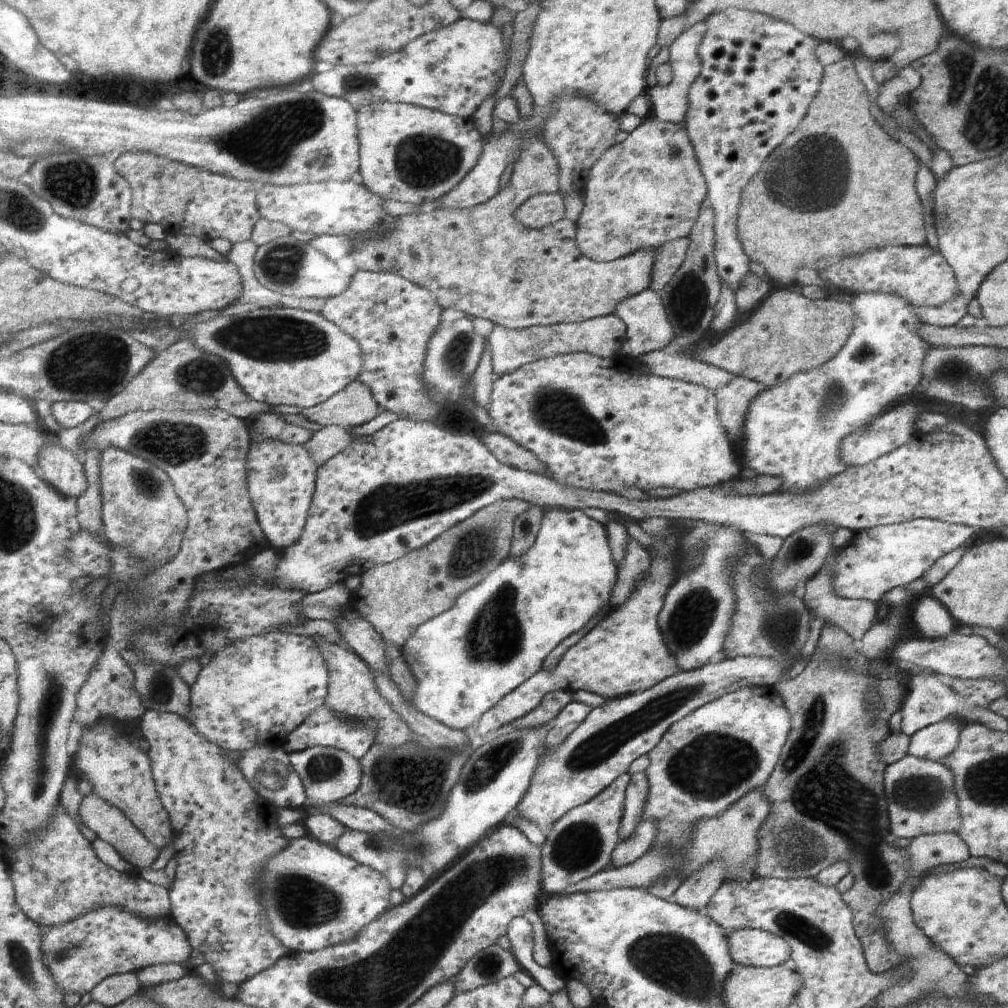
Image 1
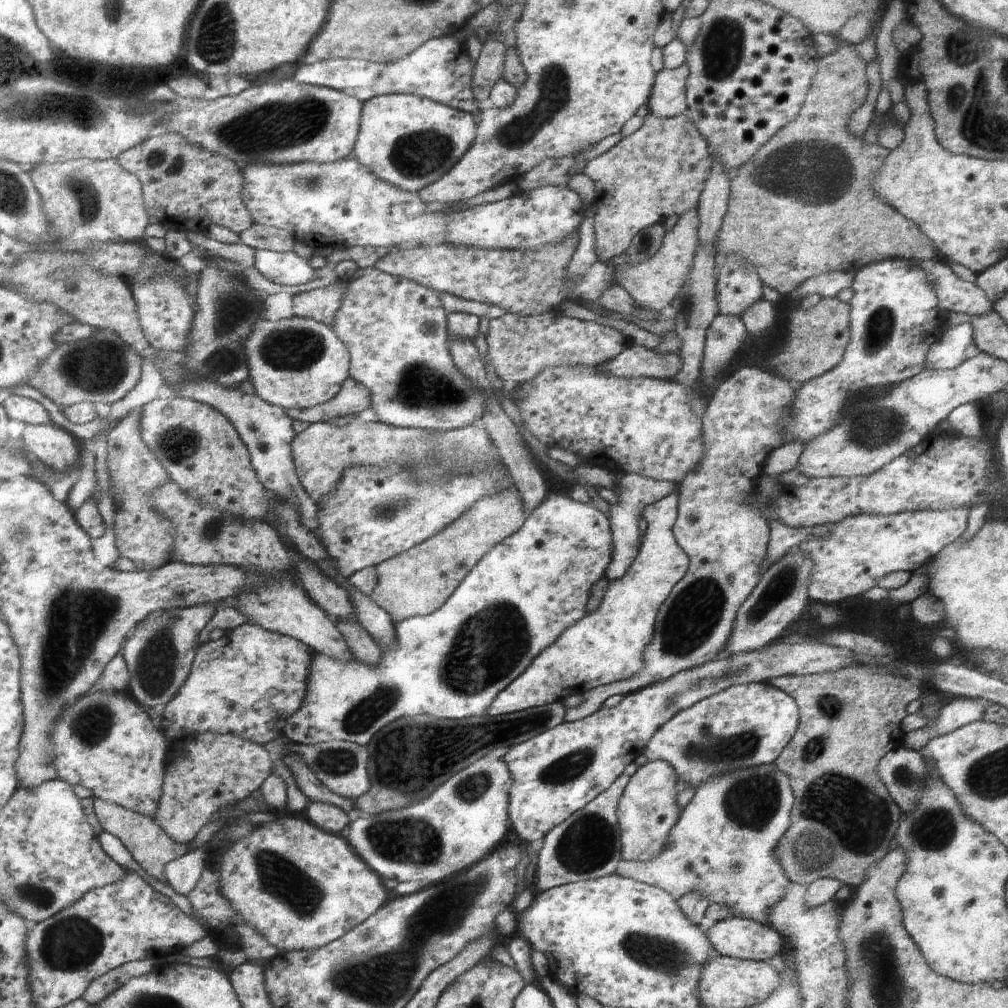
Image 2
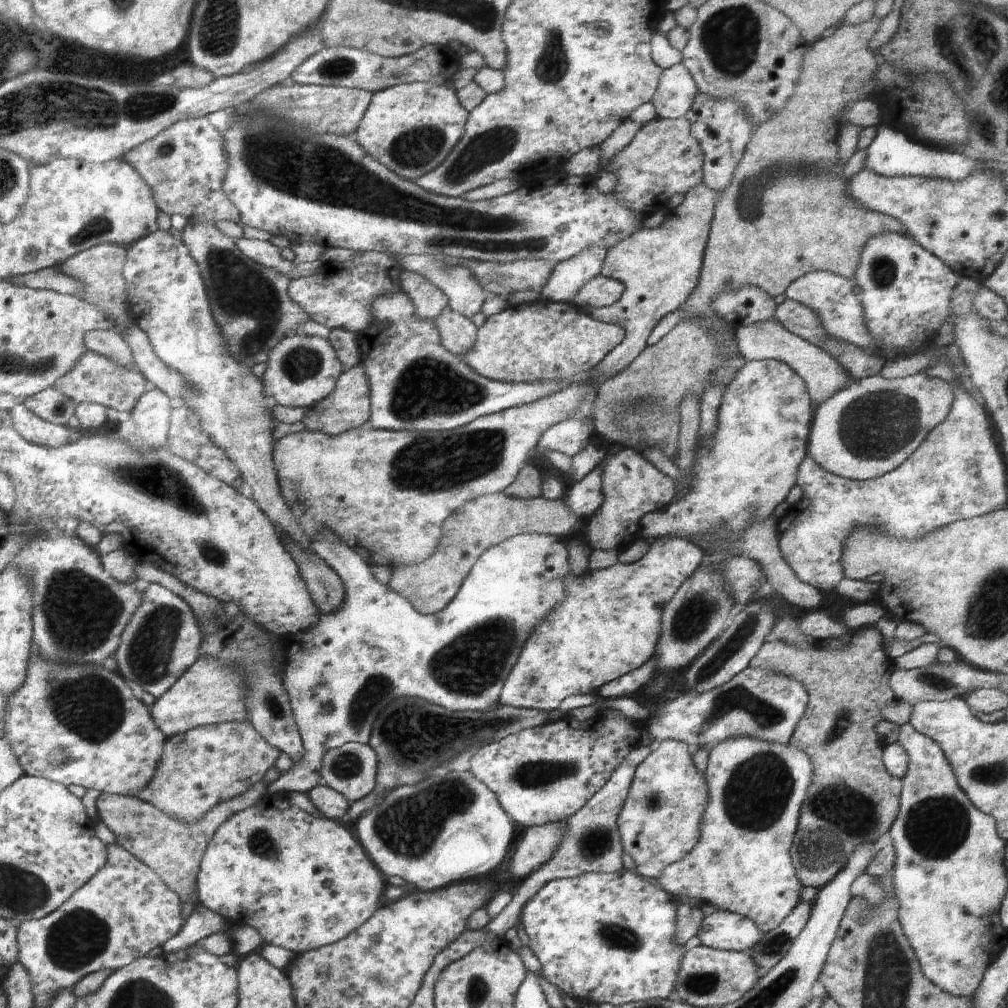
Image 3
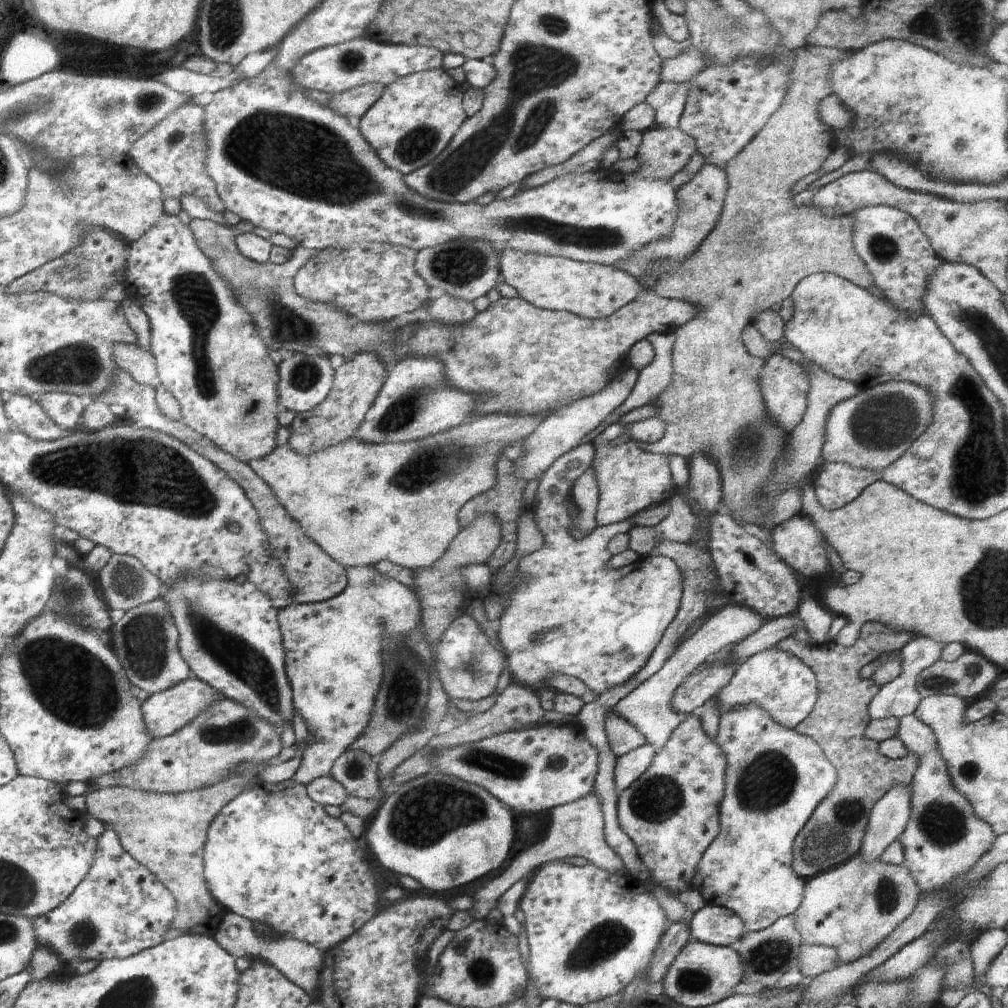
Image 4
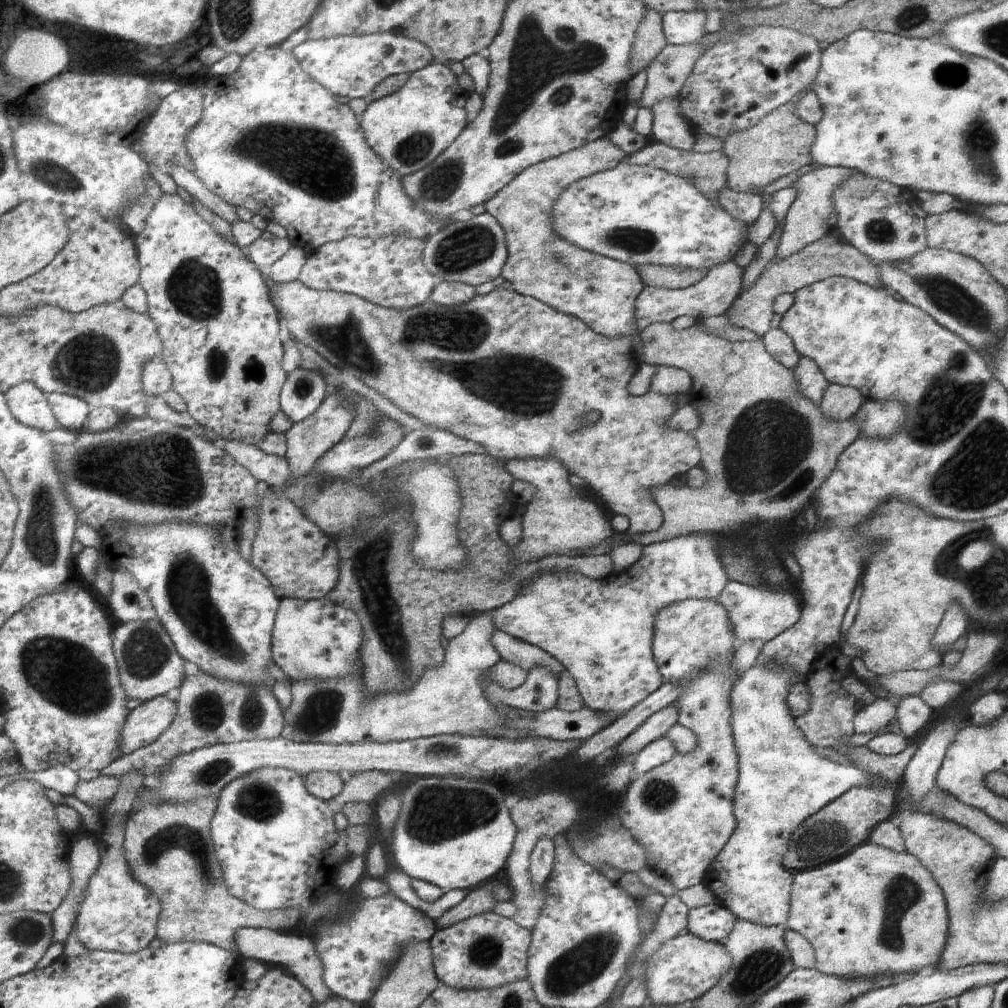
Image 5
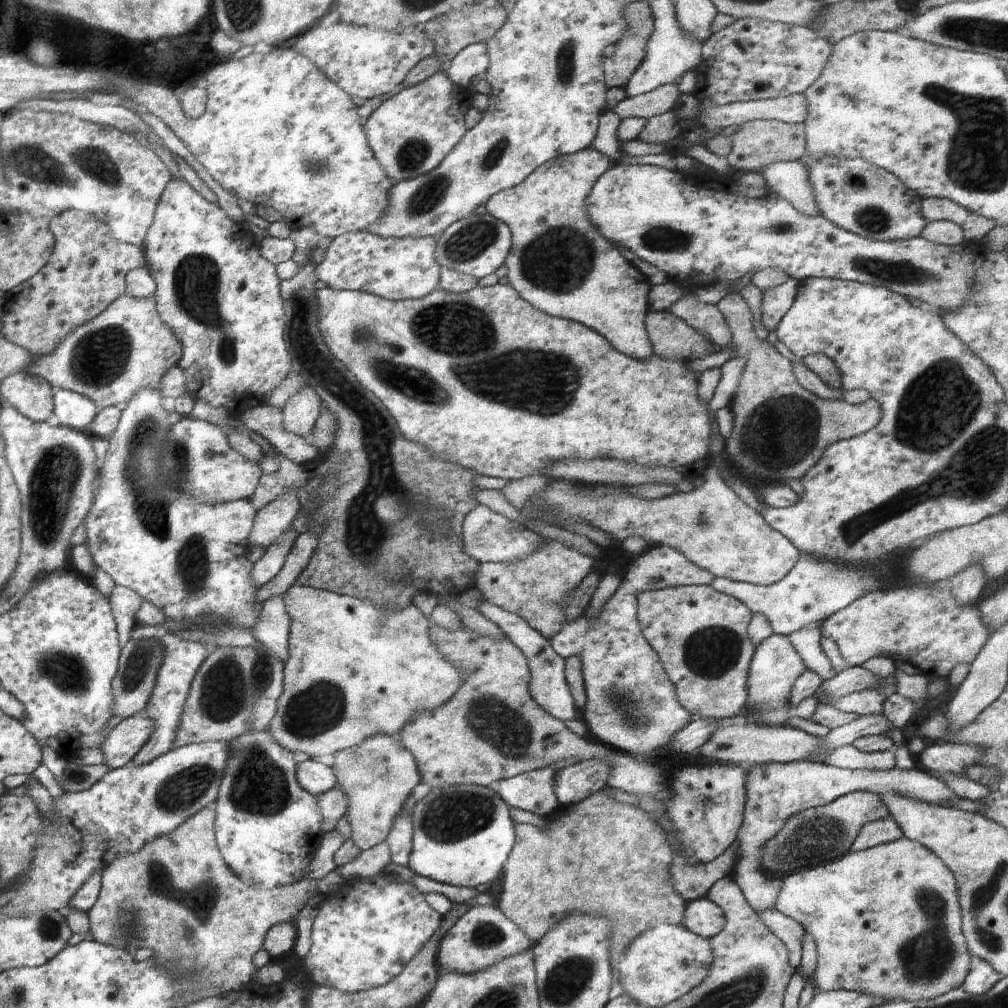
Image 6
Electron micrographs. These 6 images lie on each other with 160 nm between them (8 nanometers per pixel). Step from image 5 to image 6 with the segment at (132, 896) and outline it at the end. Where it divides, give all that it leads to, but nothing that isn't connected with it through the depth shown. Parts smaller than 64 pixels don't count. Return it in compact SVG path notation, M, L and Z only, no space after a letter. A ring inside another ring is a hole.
M160 633L158 636L162 646L166 647L163 663L160 672L157 674L156 686L153 688L153 694L150 697L149 704L141 715L149 716L156 722L156 729L152 736L146 741L141 752L130 762L131 766L145 765L152 762L155 758L162 756L166 751L172 748L174 735L180 715L183 711L183 704L189 691L189 686L197 668L203 663L203 660L209 654L211 648L200 642L186 641L182 638L176 638L176 635L170 633Z

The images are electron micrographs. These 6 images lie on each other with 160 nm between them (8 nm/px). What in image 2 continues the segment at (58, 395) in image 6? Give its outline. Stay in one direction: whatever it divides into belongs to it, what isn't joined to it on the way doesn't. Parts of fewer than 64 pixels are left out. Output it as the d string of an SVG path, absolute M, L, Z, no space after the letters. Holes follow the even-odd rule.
M10 395L1 405L5 408L15 428L23 424L47 425L52 423L46 408L31 398Z

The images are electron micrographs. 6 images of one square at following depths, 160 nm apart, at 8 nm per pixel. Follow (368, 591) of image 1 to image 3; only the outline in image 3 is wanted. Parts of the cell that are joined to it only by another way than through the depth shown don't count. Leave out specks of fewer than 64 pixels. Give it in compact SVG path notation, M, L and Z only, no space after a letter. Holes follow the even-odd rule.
M502 493L490 494L466 502L445 522L445 536L441 546L426 562L393 568L389 586L408 598L422 615L441 613L461 592L477 562L486 550L520 534L550 534L560 537L570 535L570 530L583 527L583 519L566 508L564 500L538 497L526 502Z

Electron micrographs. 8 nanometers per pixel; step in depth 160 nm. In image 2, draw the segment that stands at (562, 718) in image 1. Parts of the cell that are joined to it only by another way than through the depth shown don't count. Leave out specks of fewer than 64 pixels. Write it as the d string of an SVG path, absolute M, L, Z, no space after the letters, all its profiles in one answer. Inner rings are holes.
M749 364L740 365L736 372L732 372L725 380L723 380L712 394L712 398L709 400L708 409L705 412L704 424L702 425L702 438L705 442L705 461L699 466L699 470L694 471L686 477L684 481L678 484L678 493L680 494L680 504L678 509L678 518L676 524L673 526L673 534L676 536L678 546L684 550L689 556L689 567L686 574L682 577L680 582L674 585L674 588L670 591L668 598L660 605L654 627L654 634L652 640L645 646L643 650L644 666L640 673L636 673L629 679L624 679L620 682L598 685L596 689L590 689L588 692L583 693L585 702L575 707L568 707L565 710L563 718L564 723L571 723L574 721L582 720L591 714L594 714L604 701L613 694L622 694L623 696L628 693L632 693L638 689L644 689L655 682L668 680L670 677L676 676L683 670L692 669L698 665L704 665L708 661L713 661L719 658L721 652L725 650L726 645L729 644L729 638L733 634L733 626L736 624L737 614L741 610L741 606L748 600L750 593L761 582L761 574L767 569L766 566L766 553L768 553L769 540L771 532L769 530L769 522L761 514L761 511L757 508L756 504L756 490L759 488L760 474L766 466L766 460L770 457L774 449L777 449L780 445L784 444L782 433L783 420L789 415L789 404L793 401L793 394L795 390L789 385L781 376L769 373L759 367L750 367ZM754 497L755 502L750 503L749 498Z

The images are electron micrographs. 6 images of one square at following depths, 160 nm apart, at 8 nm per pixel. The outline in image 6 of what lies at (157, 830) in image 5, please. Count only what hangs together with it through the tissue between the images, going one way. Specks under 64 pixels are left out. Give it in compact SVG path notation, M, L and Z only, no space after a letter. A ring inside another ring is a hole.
M211 805L190 817L172 833L150 841L140 852L116 857L102 870L97 901L87 912L92 940L122 949L130 946L134 949L141 946L152 948L152 959L162 962L167 976L174 979L184 973L198 971L199 990L194 994L196 1000L208 994L236 992L246 984L251 984L257 969L252 957L262 949L268 930L278 923L295 922L314 891L328 896L346 881L334 869L319 879L302 879L293 885L256 892L225 863L217 845L215 830L216 809Z

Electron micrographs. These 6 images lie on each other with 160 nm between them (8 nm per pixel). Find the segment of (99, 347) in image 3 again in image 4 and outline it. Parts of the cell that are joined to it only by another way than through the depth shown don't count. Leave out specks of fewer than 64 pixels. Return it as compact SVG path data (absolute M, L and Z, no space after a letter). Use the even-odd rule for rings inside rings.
M122 343L116 346L116 362L122 371L126 371L130 376L142 384L156 384L157 366L154 355L143 351L138 345Z

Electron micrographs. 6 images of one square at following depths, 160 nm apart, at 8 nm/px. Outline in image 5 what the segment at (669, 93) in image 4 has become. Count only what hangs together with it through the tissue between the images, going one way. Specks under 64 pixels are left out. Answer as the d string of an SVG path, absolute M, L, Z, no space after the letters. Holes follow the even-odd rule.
M663 98L653 106L653 127L650 138L652 141L690 151L695 138L689 130L689 123L683 121L678 98Z

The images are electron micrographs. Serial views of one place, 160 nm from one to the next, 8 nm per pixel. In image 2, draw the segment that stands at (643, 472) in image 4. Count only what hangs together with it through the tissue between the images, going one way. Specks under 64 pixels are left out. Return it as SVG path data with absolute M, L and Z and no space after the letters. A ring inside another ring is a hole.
M626 473L622 475L619 482L619 488L616 489L620 497L620 503L610 505L610 519L613 533L613 562L608 568L605 577L609 581L615 581L625 576L628 570L632 567L633 562L637 558L637 553L640 552L638 542L641 538L638 535L638 516L643 517L643 510L664 496L672 494L678 490L678 484L670 481L658 481L656 479L646 478L644 475L634 473Z

